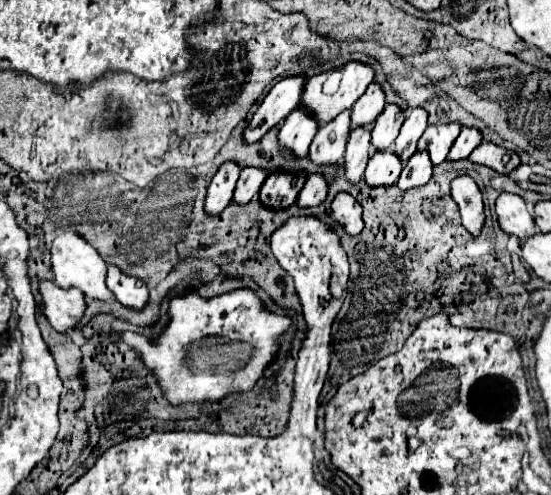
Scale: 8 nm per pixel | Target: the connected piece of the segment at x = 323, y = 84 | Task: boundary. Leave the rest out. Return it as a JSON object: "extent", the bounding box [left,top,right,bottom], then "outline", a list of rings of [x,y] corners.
{"extent":[299,60,375,124],"outline":[[[357,60],[345,62],[339,68],[333,68],[333,70],[311,76],[305,84],[303,98],[301,98],[299,106],[307,108],[319,120],[319,124],[329,122],[331,118],[335,118],[345,108],[351,108],[353,102],[363,94],[365,86],[373,82],[373,78],[375,78],[375,70],[373,70],[371,64],[363,64],[363,62],[357,62]]]}

